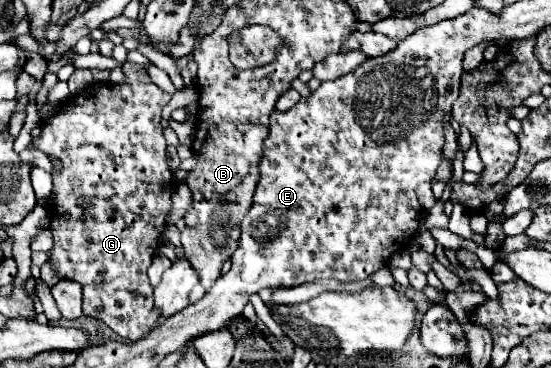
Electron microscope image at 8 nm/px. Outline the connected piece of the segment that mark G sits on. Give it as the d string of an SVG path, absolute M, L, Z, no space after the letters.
M125 62L123 74L125 80L121 84L95 84L61 104L55 116L43 122L41 138L35 138L29 148L39 148L63 162L63 172L53 172L55 214L51 218L51 232L55 246L49 252L49 260L57 264L59 274L83 286L85 316L105 322L115 334L135 342L145 338L161 318L153 304L147 270L165 230L173 194L173 174L167 168L167 144L161 128L161 110L171 100L171 94L157 88L139 64Z

